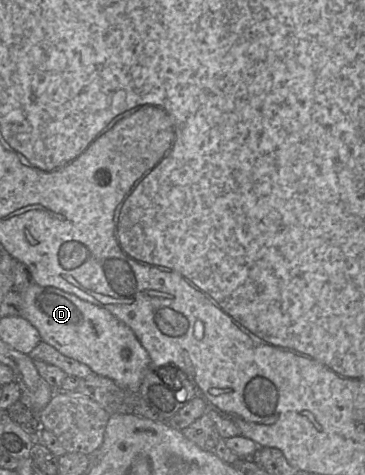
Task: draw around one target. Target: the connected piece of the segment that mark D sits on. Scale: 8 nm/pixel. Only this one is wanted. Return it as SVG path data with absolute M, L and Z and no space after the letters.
M33 283L20 294L21 316L39 331L42 341L61 354L87 365L93 373L113 380L122 388L139 392L151 359L129 326L108 310L56 287Z

